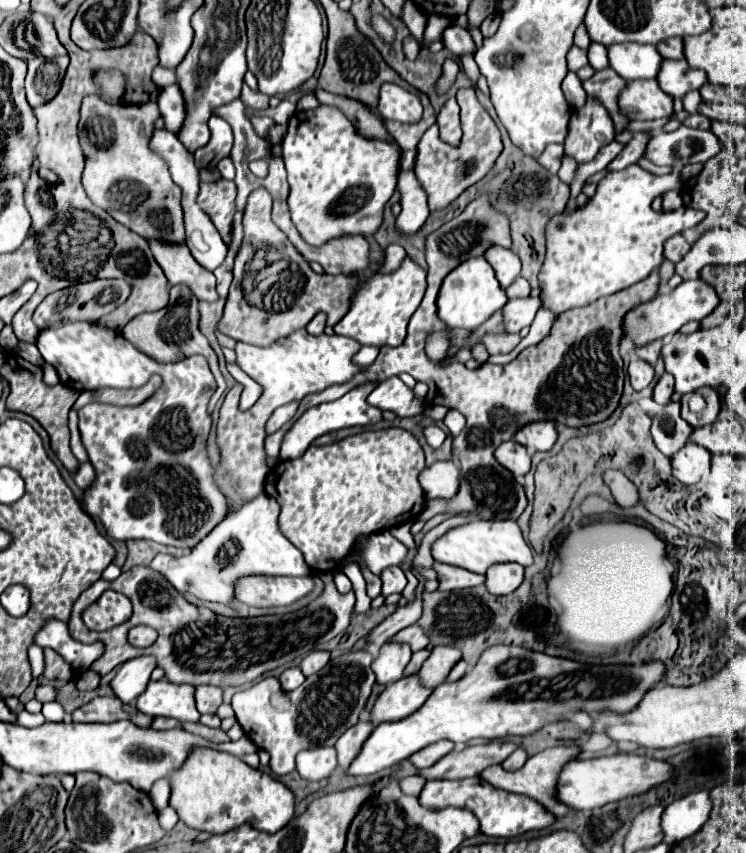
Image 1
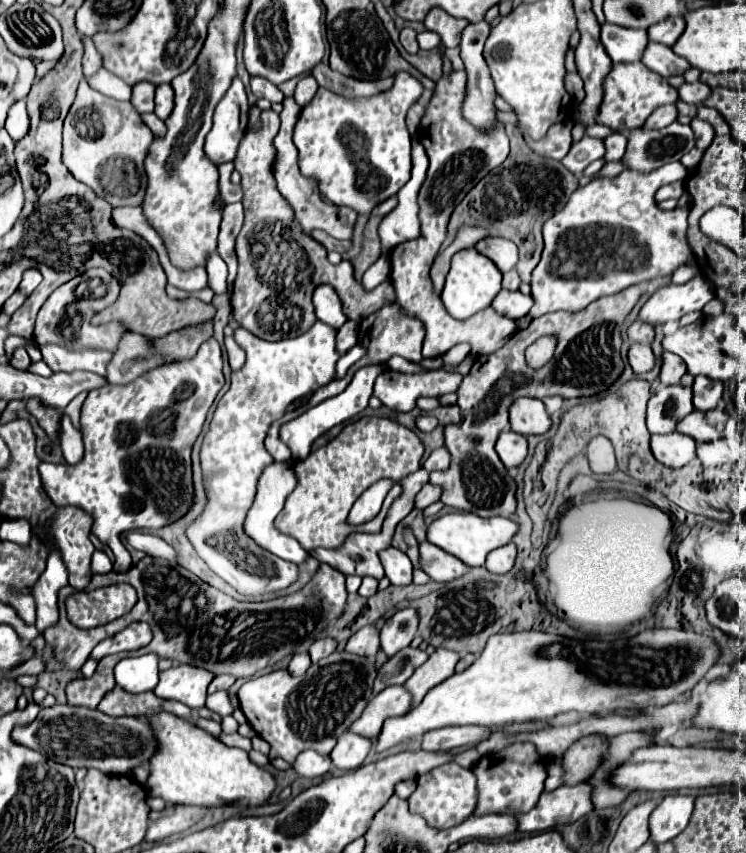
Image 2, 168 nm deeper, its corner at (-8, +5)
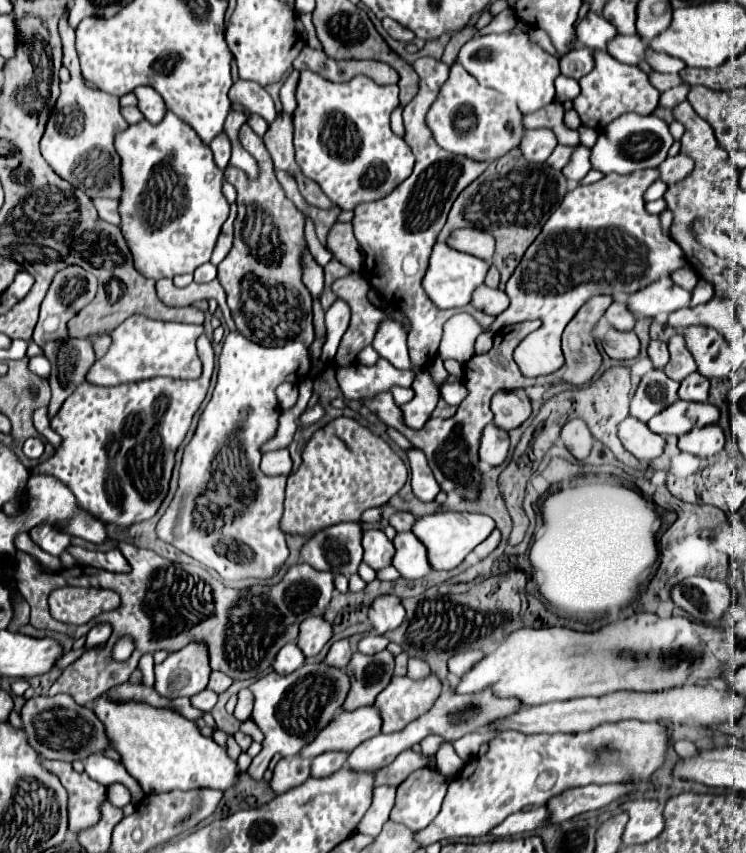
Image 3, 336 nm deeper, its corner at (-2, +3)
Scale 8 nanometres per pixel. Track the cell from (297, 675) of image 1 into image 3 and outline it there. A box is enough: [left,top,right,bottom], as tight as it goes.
[273,643,305,675]

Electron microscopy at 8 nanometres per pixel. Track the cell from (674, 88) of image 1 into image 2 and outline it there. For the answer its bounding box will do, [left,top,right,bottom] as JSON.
[641,41,689,77]

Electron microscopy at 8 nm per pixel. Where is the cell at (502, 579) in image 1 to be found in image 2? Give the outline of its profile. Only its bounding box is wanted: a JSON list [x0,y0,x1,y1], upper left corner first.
[485,543,517,573]

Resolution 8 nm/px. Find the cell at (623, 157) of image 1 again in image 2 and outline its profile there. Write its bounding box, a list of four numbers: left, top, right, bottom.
[645,105,679,129]

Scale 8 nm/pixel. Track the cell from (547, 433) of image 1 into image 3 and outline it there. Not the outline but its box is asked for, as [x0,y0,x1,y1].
[491,389,531,431]

